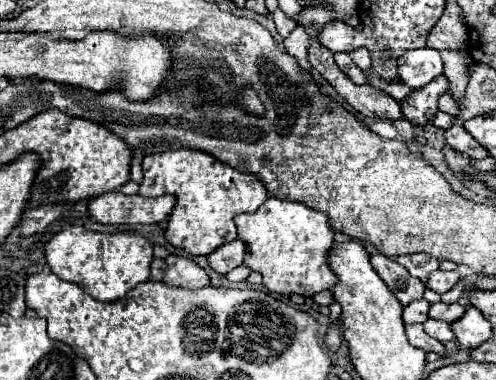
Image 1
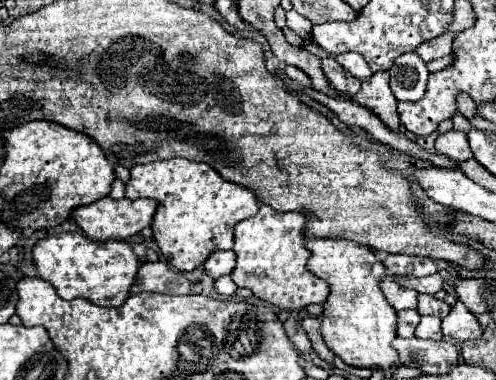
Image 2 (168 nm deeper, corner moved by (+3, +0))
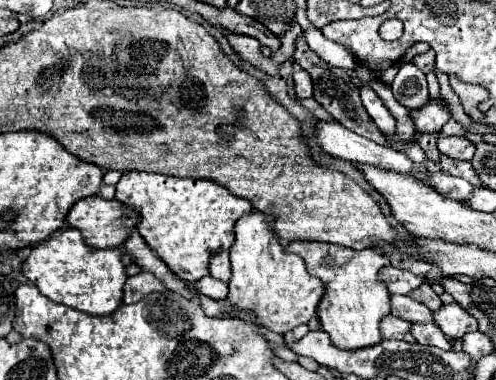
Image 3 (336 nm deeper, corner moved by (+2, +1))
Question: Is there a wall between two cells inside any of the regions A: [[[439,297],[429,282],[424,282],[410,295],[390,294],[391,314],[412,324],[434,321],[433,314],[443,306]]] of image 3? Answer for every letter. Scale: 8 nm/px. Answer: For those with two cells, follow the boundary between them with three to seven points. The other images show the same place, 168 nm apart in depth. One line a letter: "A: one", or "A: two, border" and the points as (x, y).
A: two, border (409, 296), (418, 302), (422, 302), (433, 313)

